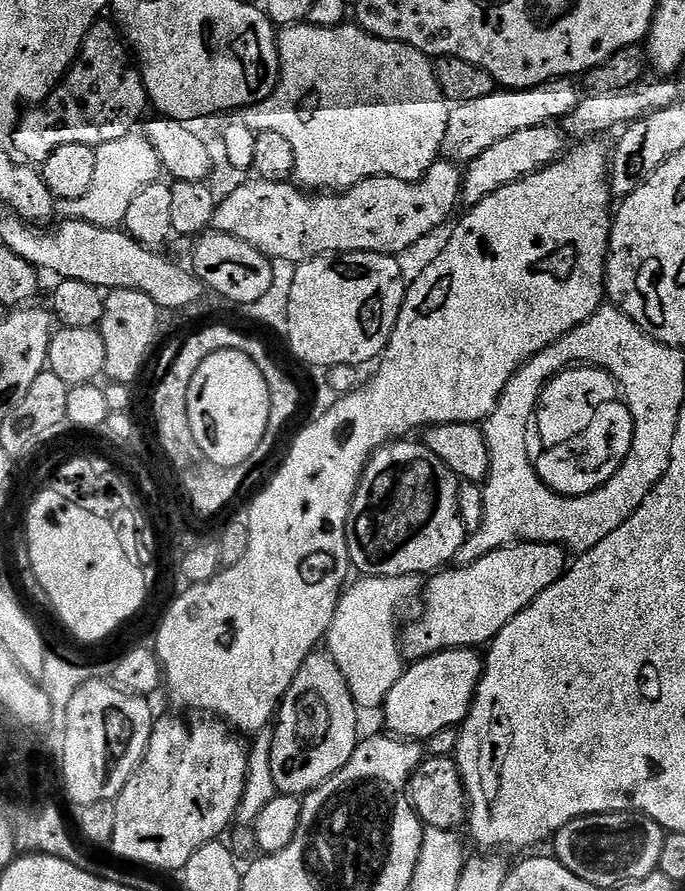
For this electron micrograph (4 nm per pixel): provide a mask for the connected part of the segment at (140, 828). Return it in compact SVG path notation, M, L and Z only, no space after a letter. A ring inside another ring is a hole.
M172 715L176 716L164 716L161 720L159 717L153 723L144 761L136 767L130 782L126 782L115 799L118 814L110 848L121 856L121 861L133 860L136 863L133 865L145 869L161 868L164 872L179 873L202 846L219 841L223 837L220 835L228 827L233 827L238 802L242 802L246 786L250 757L247 746L240 741L243 739L223 720L196 718L192 725L188 725L180 717L183 715Z

